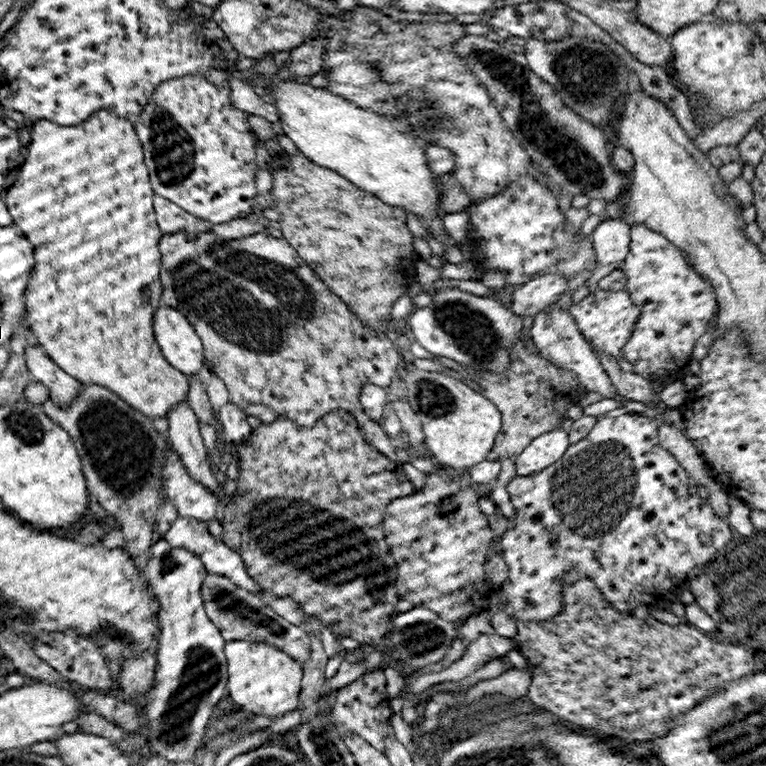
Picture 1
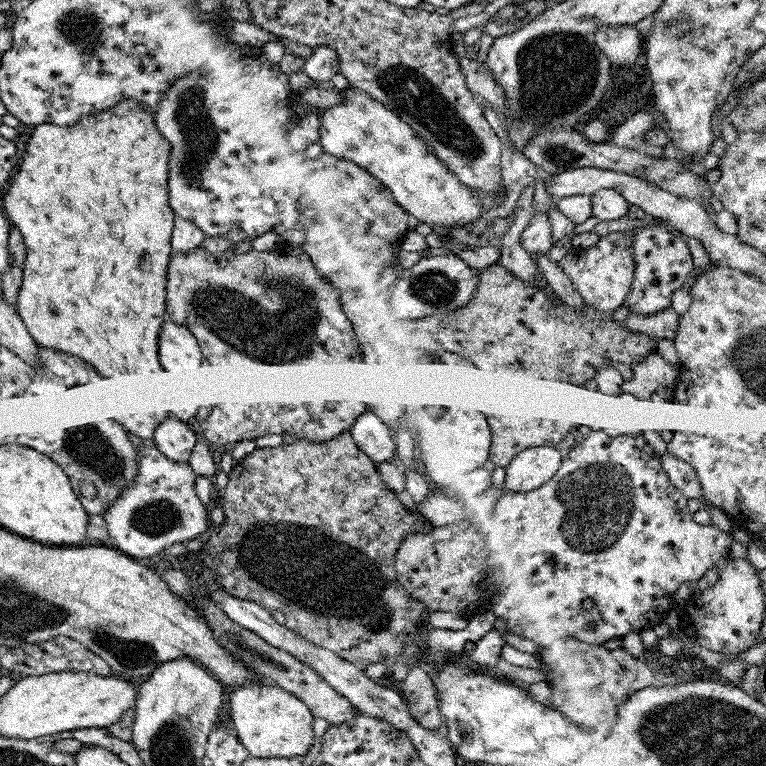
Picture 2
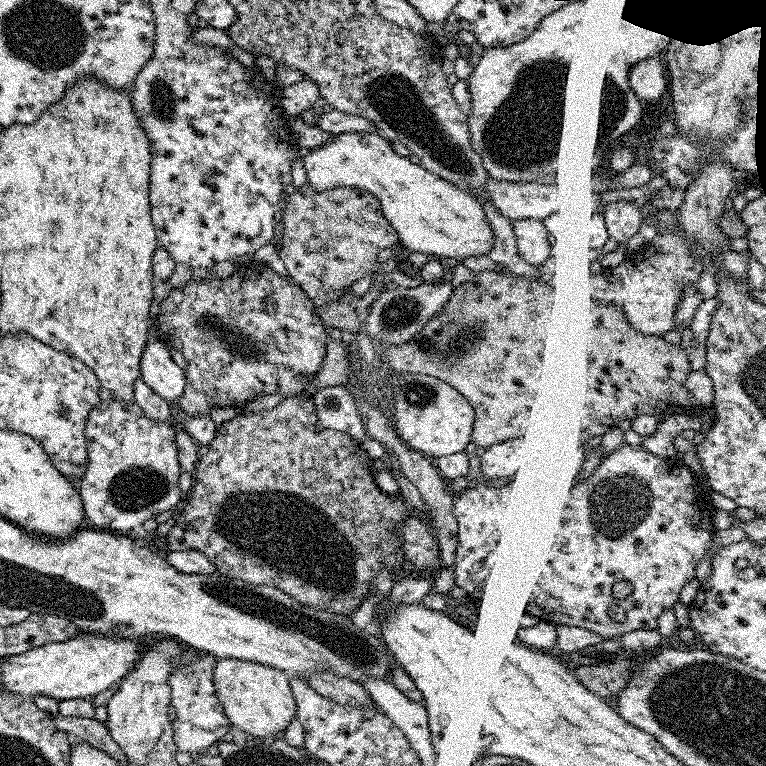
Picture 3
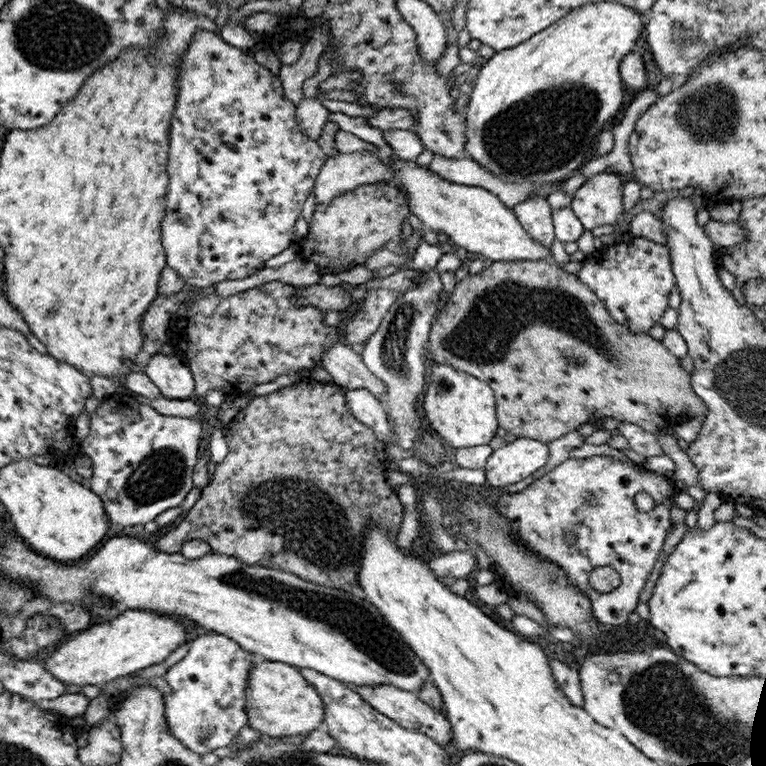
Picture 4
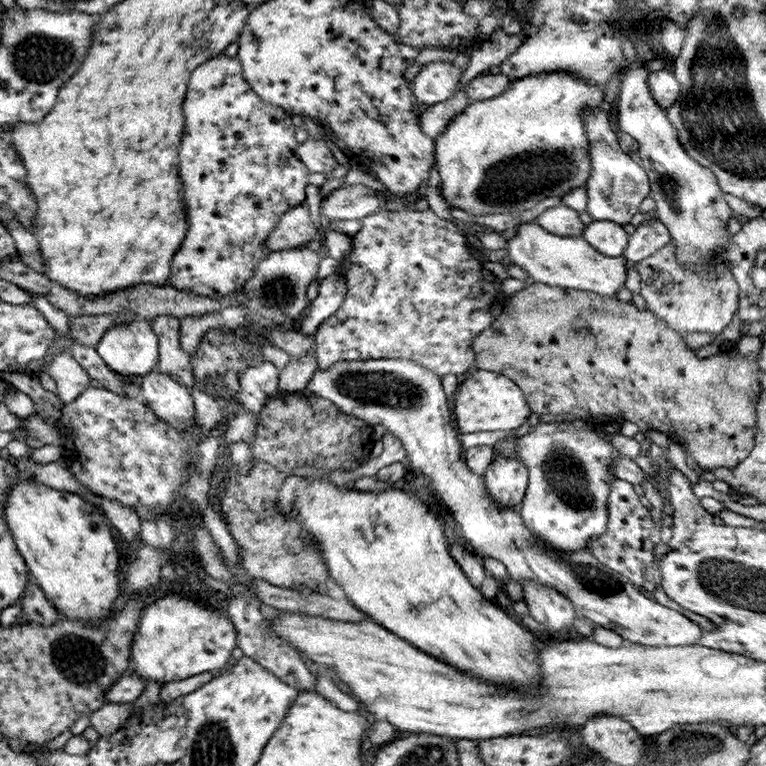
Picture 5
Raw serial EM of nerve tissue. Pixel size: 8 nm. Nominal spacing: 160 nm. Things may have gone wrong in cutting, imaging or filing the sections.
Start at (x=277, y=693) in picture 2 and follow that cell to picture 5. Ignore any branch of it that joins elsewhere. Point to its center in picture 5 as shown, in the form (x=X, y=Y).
(x=315, y=740)

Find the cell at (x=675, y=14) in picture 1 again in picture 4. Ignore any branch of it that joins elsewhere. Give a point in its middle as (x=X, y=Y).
(x=536, y=111)

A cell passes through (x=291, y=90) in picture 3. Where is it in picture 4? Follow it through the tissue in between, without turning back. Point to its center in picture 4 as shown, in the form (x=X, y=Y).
(x=310, y=115)

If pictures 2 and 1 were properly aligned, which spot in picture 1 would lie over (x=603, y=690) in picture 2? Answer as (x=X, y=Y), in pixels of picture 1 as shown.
(x=627, y=679)

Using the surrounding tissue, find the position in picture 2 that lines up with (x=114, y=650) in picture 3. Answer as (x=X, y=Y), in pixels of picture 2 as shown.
(x=137, y=677)

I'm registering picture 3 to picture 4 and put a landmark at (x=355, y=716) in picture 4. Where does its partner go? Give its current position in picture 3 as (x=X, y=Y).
(x=339, y=723)

